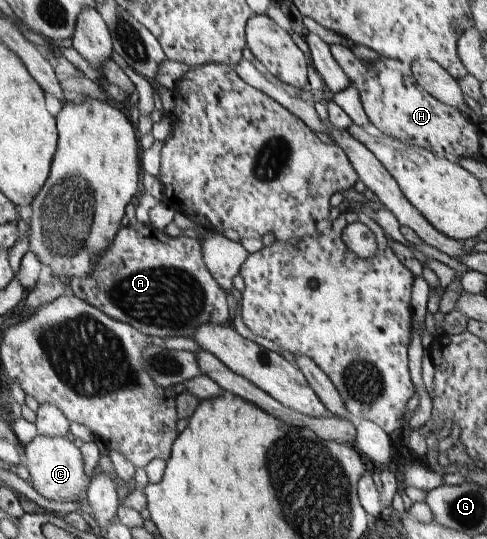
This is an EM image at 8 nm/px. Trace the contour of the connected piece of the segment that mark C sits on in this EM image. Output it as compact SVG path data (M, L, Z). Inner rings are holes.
M38 435L24 449L32 487L46 499L63 503L74 502L75 498L89 487L89 478L83 472L81 452L67 438L47 438Z

